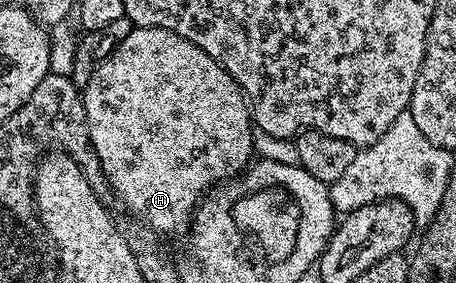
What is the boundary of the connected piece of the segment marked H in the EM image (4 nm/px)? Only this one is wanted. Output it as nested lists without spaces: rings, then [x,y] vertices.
[[[137,27],[133,29],[128,39],[124,39],[117,45],[112,55],[108,55],[108,59],[104,59],[100,67],[96,67],[92,79],[88,79],[81,94],[90,132],[90,142],[95,155],[98,156],[98,161],[102,164],[109,192],[111,194],[114,192],[122,200],[123,207],[128,212],[135,213],[138,216],[135,218],[156,234],[185,234],[190,228],[190,218],[193,217],[195,208],[204,194],[213,189],[215,185],[238,176],[251,164],[255,156],[254,134],[256,129],[252,124],[252,110],[246,96],[242,94],[242,88],[236,83],[236,79],[232,79],[232,75],[228,75],[228,71],[224,71],[224,67],[220,67],[220,63],[216,63],[216,59],[212,59],[212,55],[205,53],[196,43],[167,29],[139,29]]]

